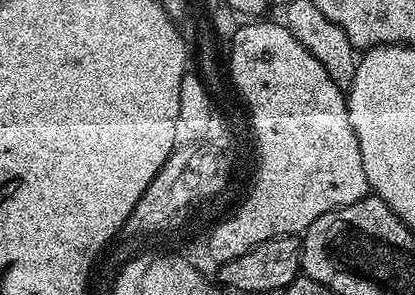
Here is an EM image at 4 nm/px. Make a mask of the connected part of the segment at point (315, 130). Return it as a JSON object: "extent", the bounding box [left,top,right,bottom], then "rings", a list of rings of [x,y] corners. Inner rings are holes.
{"extent":[211,21,369,263],"rings":[[[263,21],[240,22],[229,39],[235,47],[235,79],[250,99],[254,125],[258,127],[263,167],[250,202],[230,222],[223,223],[211,240],[211,250],[224,263],[249,253],[253,245],[261,245],[261,241],[269,241],[274,235],[302,236],[313,221],[325,213],[361,201],[369,191],[357,133],[353,133],[349,121],[344,88],[336,85],[329,73],[325,73],[325,65],[321,65],[321,61],[293,37],[293,33],[289,33],[286,25],[279,21],[259,22]]]}

